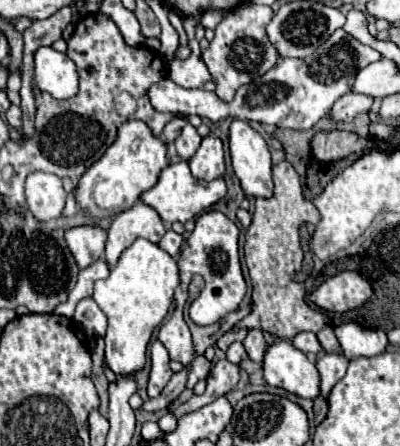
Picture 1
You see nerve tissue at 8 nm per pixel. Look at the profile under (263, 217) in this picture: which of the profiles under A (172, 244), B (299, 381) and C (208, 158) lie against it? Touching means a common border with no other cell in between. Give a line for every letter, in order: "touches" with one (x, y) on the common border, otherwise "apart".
A: apart
B: touches (283, 339)
C: apart

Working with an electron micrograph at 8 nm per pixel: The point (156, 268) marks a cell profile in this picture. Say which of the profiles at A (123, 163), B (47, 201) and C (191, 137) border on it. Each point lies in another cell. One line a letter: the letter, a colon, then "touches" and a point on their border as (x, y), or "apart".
A: apart
B: apart
C: apart

